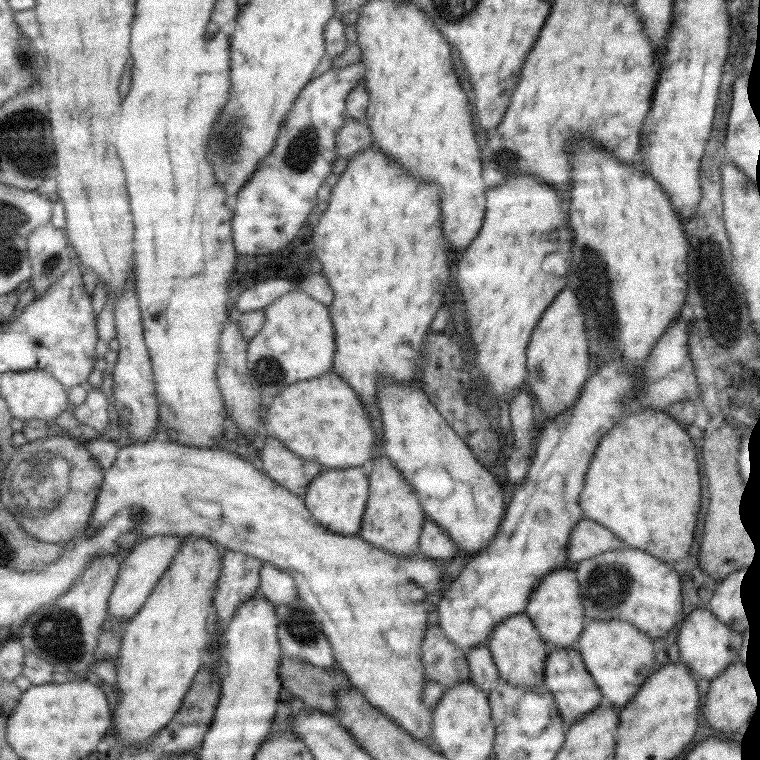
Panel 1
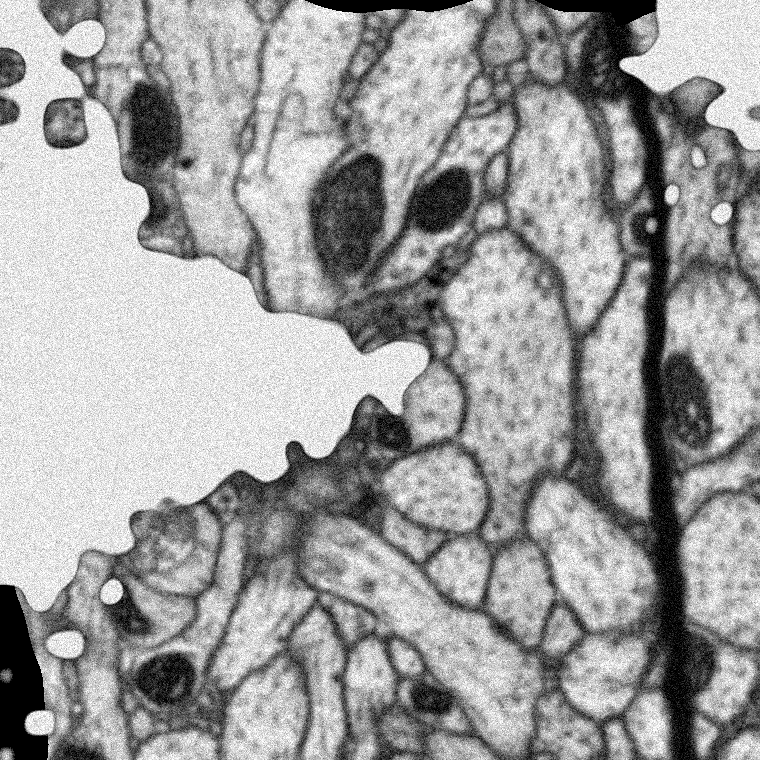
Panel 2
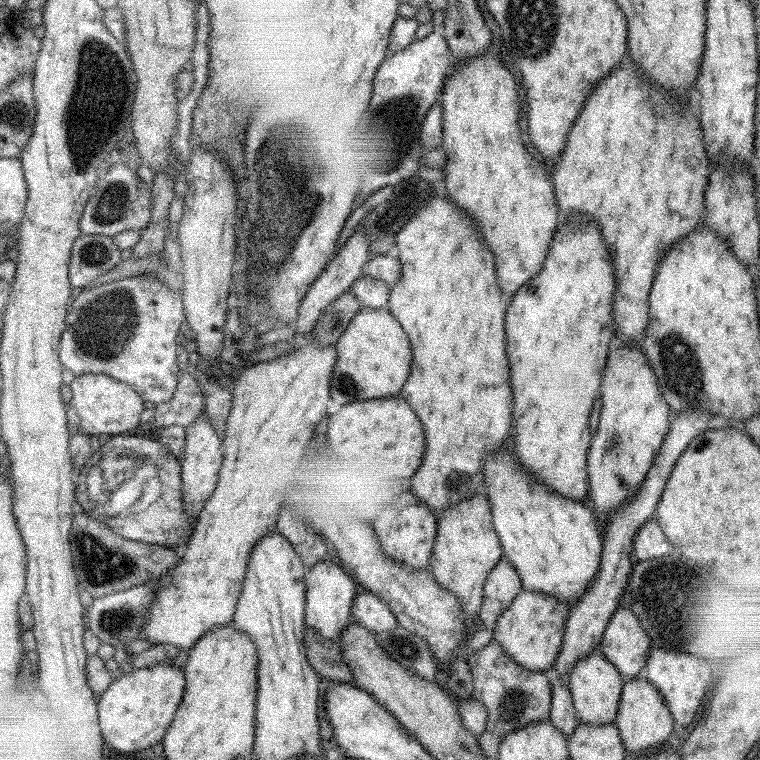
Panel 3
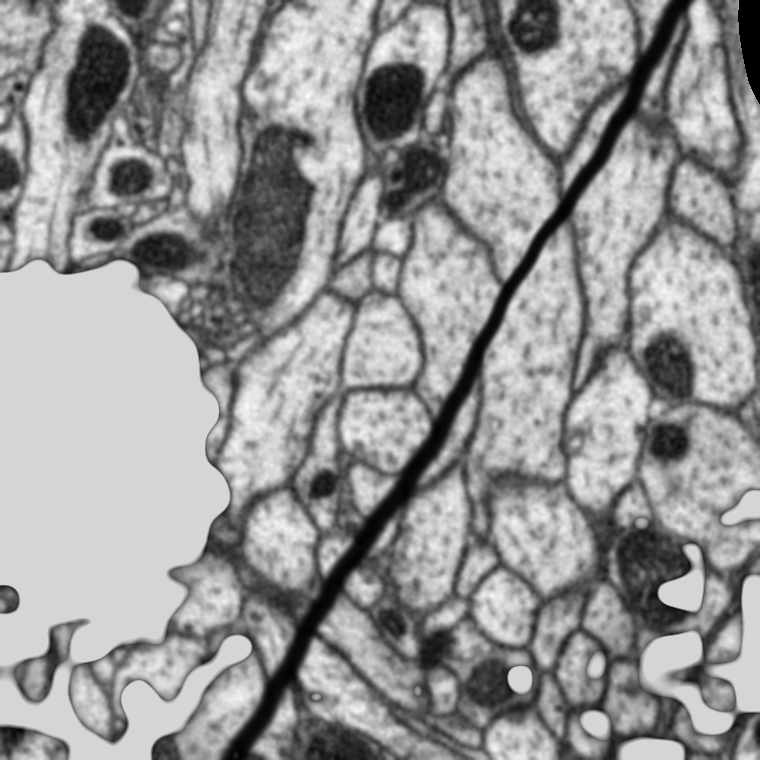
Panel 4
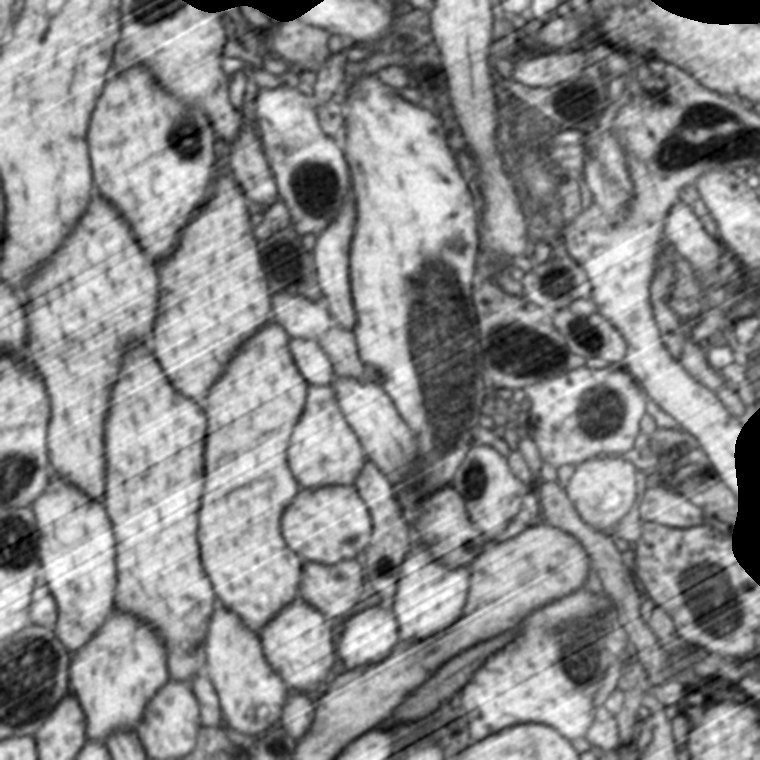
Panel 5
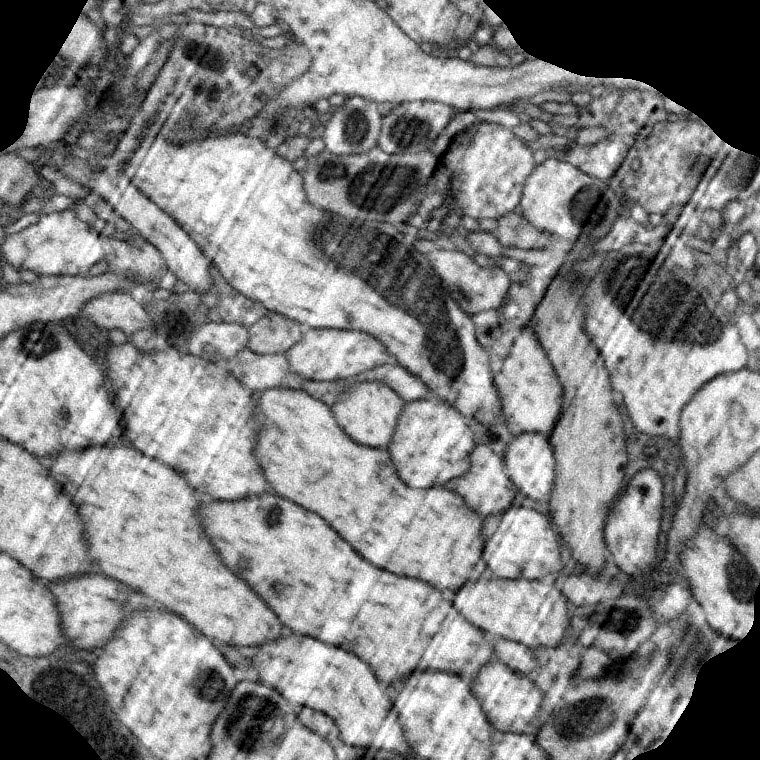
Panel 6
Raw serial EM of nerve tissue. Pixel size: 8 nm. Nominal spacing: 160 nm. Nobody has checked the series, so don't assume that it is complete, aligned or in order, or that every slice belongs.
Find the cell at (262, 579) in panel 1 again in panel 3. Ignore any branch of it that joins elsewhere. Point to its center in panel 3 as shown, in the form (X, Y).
(368, 611)

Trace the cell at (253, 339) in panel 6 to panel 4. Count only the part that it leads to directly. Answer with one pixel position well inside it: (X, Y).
(352, 281)

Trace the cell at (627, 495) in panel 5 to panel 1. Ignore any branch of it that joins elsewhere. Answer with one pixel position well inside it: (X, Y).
(29, 395)

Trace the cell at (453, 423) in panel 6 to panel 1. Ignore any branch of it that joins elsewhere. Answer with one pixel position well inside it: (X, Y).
(321, 420)

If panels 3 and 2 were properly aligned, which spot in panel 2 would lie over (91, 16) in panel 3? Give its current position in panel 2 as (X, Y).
(146, 69)

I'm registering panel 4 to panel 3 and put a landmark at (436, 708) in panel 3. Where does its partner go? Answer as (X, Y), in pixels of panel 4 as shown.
(412, 670)

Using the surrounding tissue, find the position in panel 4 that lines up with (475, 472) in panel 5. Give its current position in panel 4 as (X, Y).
(229, 375)

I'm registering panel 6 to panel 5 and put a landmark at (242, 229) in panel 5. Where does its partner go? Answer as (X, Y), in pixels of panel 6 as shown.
(129, 341)

